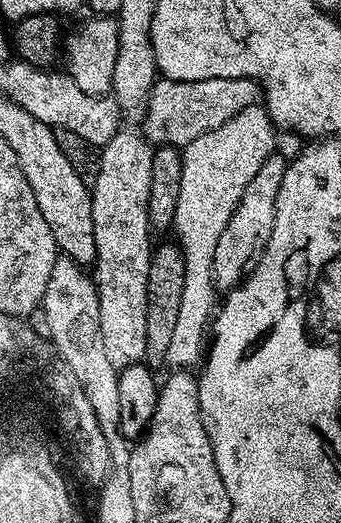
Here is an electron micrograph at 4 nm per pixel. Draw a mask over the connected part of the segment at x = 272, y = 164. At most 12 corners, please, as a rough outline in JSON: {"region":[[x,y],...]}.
{"region":[[272,154],[214,248],[214,284],[242,282],[274,228],[288,167]]}

